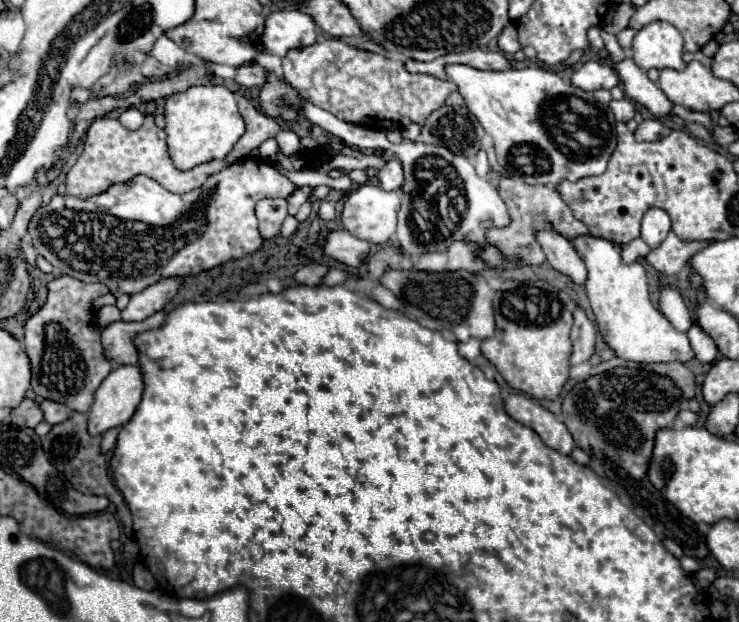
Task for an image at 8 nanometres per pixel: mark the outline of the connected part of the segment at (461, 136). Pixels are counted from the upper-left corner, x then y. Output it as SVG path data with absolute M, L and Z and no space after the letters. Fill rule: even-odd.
M442 106L432 112L422 126L420 140L428 144L440 144L448 150L464 156L474 158L476 152L482 148L484 128L468 112L466 106Z

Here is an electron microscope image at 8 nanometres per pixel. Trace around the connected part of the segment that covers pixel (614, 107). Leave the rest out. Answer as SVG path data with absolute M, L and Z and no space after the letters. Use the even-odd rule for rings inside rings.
M622 98L622 100L612 100L608 104L610 111L613 116L616 116L616 120L618 122L628 122L628 120L632 120L634 118L634 112L636 112L636 106L628 100L628 98Z

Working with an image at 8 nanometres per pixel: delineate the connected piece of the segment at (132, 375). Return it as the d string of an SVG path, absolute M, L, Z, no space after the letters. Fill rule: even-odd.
M138 366L114 368L96 390L88 414L88 434L100 436L110 428L124 426L142 398L142 374Z

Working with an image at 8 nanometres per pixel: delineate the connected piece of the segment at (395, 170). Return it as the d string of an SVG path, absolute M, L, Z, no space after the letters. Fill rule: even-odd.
M388 160L386 166L378 172L384 190L398 190L404 184L404 170L400 160Z

